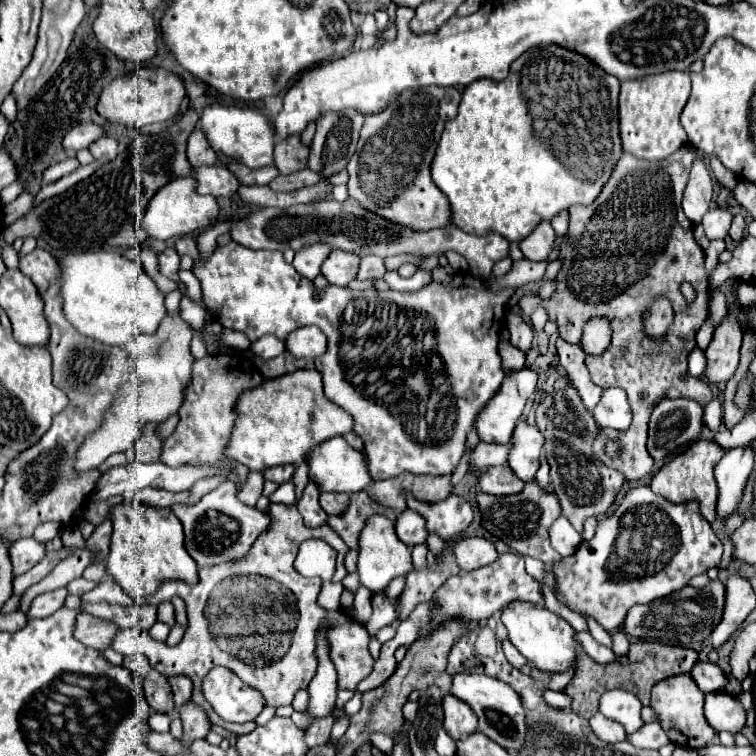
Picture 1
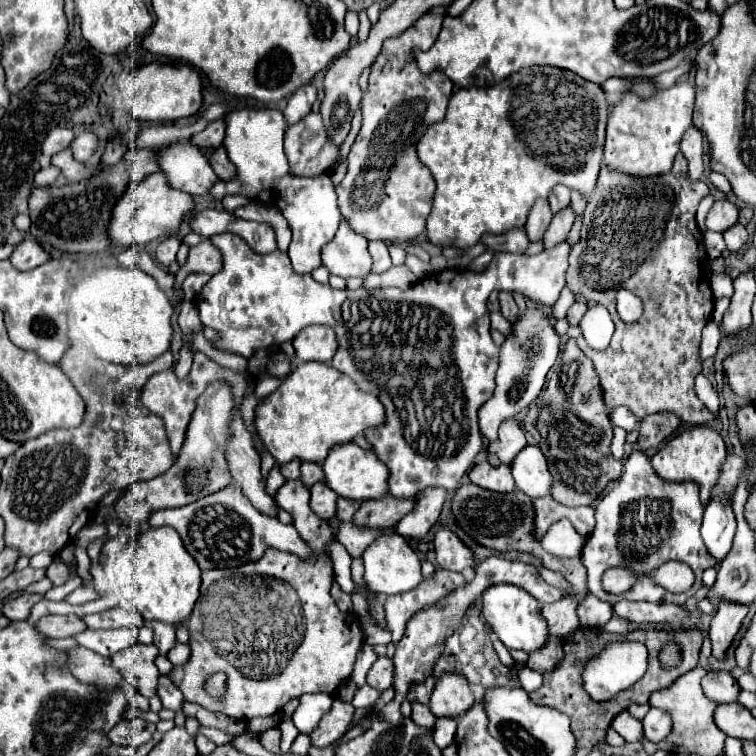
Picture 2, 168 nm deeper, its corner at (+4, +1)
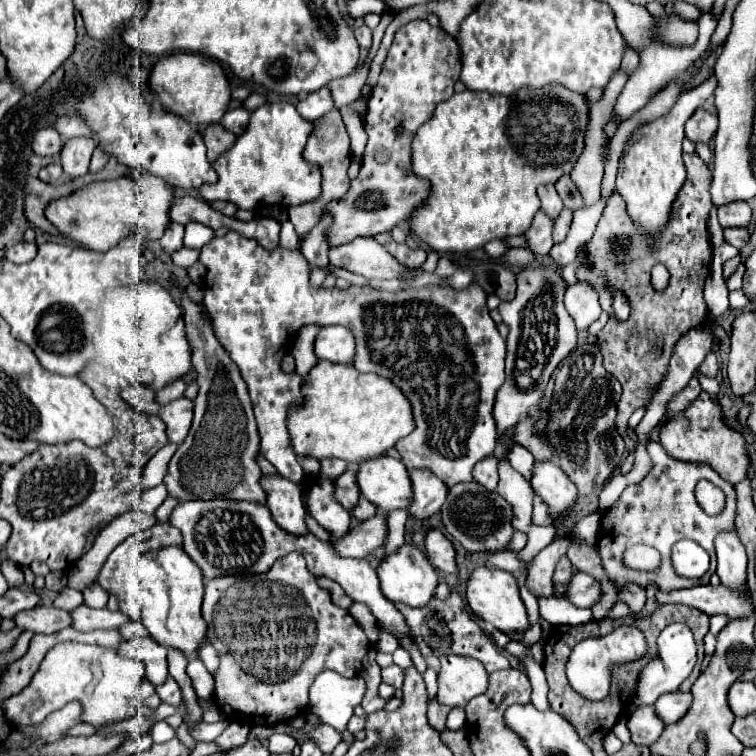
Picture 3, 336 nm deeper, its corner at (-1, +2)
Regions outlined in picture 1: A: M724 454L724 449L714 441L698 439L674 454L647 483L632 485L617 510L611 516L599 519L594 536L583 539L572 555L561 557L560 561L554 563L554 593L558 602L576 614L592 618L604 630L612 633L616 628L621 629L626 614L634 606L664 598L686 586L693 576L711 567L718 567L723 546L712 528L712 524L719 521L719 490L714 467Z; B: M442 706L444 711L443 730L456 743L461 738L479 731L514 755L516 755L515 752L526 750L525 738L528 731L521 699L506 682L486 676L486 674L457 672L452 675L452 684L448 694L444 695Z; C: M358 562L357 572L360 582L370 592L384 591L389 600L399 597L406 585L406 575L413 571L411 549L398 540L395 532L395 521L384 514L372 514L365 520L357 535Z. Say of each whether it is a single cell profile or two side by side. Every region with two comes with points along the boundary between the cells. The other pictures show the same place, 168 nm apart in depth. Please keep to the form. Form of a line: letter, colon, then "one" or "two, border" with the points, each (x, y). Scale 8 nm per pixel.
A: two, border (647, 483), (654, 493), (673, 503), (696, 500), (701, 515), (711, 525)
B: two, border (448, 693), (458, 697), (472, 710), (476, 716), (477, 730)
C: two, border (405, 575), (396, 576), (384, 588), (384, 591)

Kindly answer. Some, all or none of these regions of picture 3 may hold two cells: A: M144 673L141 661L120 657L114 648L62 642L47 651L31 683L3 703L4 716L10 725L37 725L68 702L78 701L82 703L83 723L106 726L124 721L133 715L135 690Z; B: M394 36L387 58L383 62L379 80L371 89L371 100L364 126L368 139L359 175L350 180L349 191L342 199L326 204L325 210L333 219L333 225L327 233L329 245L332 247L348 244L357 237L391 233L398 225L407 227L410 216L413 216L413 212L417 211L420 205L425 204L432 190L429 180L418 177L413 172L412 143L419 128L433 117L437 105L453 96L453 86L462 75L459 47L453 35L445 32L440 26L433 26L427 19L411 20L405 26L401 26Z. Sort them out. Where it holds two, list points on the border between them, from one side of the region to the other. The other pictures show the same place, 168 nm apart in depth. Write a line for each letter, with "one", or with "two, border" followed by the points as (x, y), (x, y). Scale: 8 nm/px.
A: one
B: one

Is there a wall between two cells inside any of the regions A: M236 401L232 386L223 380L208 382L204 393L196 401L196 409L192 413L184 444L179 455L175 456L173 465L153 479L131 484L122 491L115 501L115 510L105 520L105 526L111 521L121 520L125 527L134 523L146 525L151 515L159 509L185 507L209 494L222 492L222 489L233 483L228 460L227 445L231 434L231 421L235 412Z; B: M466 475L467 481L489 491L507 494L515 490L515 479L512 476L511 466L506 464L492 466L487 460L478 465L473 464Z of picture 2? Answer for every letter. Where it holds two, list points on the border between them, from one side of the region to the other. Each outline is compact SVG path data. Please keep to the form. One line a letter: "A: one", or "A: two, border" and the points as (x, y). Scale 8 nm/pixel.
A: one
B: one

